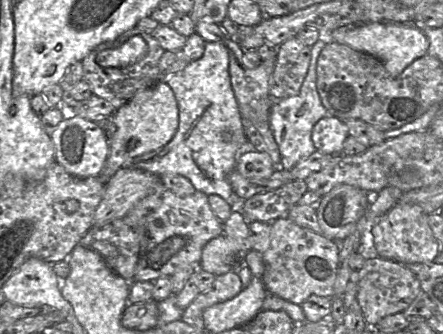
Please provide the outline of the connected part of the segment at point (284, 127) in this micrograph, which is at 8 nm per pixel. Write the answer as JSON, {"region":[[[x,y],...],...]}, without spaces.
{"region":[[[319,40],[311,47],[309,68],[298,95],[275,101],[271,108],[270,128],[281,154],[281,169],[290,170],[316,151],[311,137],[312,129],[319,120],[328,116],[316,87],[316,66],[318,57],[327,44]]]}

